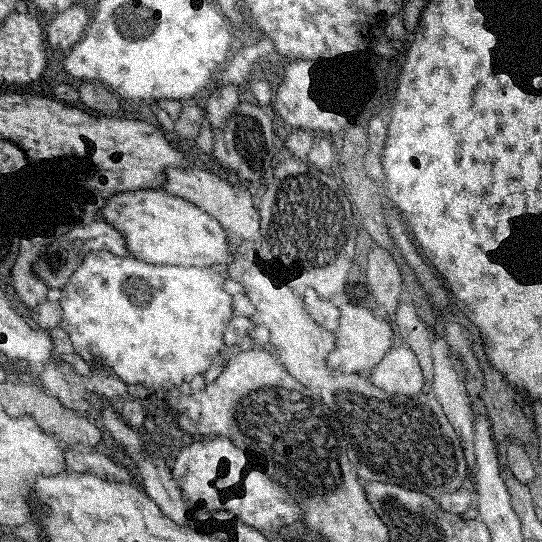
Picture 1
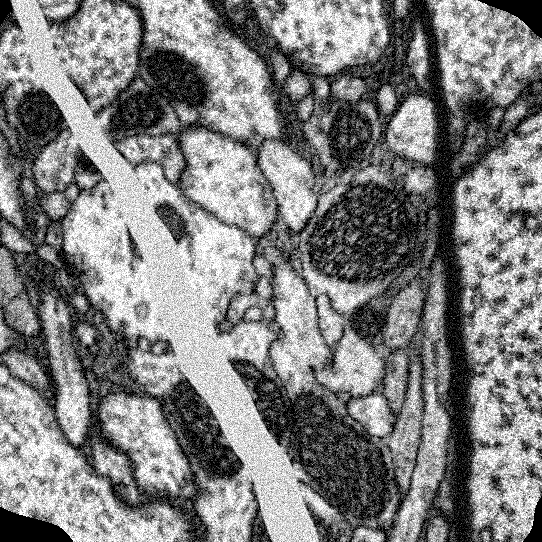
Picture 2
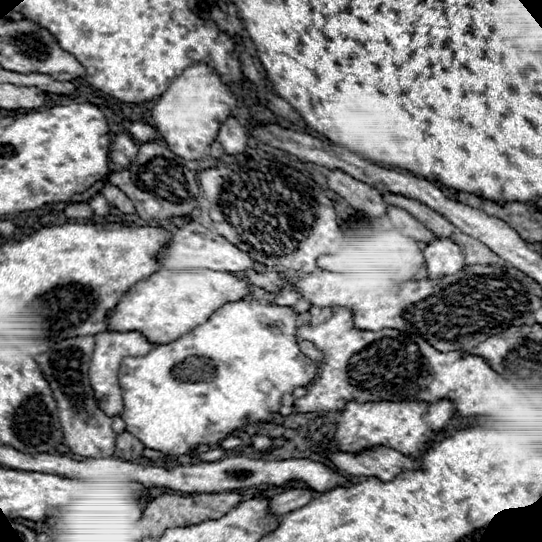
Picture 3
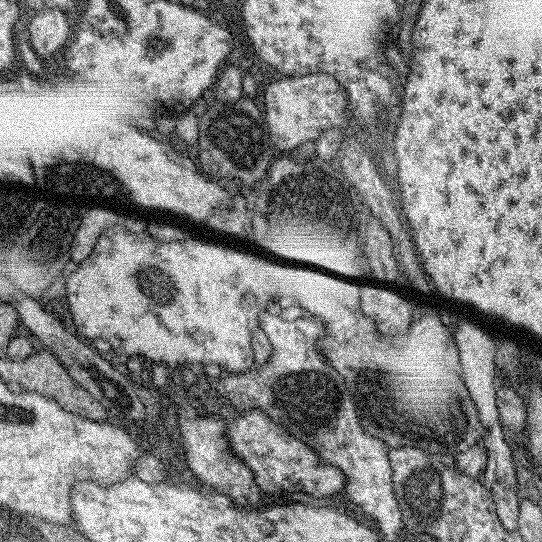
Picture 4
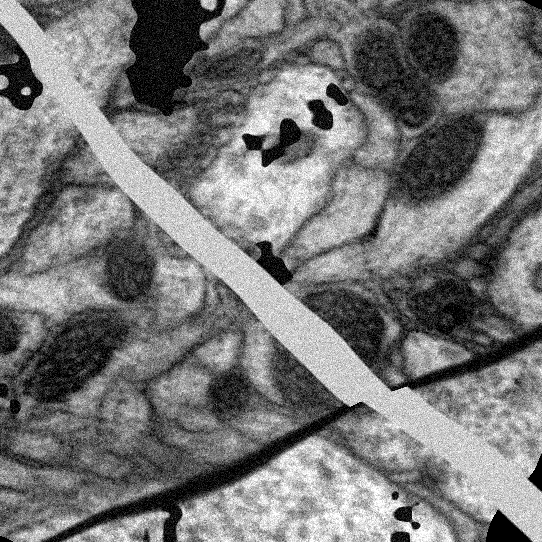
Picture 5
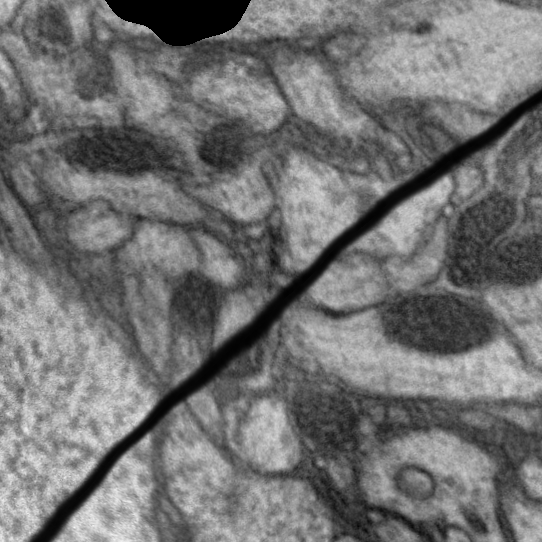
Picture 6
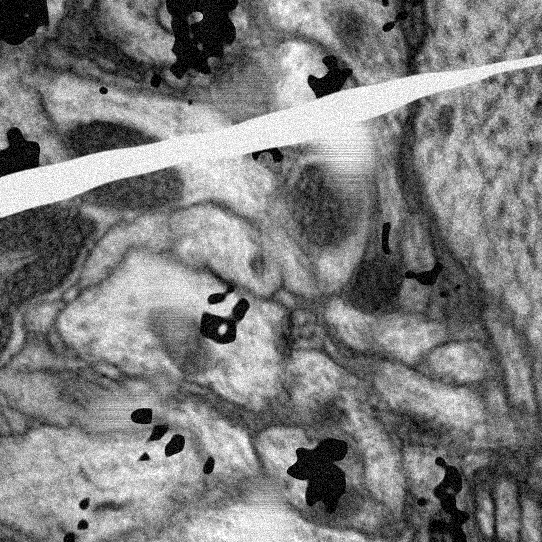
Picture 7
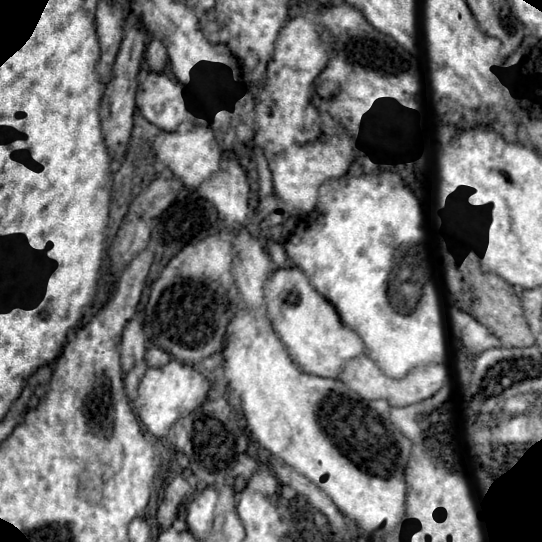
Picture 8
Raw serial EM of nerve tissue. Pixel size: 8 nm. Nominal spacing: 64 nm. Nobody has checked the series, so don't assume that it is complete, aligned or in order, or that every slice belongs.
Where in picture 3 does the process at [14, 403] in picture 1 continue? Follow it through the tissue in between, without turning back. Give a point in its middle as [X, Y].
[165, 511]

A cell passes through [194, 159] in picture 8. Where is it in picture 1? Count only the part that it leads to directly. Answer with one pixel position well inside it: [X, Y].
[363, 342]

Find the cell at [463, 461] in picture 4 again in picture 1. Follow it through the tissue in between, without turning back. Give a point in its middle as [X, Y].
[461, 501]

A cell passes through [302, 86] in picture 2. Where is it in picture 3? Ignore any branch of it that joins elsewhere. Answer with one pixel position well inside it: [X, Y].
[99, 203]

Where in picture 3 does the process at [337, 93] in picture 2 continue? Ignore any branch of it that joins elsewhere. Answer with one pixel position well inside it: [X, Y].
[125, 148]

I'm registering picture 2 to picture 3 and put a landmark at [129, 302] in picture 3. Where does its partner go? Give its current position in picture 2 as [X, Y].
[218, 146]

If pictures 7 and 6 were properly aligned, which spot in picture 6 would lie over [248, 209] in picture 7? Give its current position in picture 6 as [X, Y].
[305, 316]

